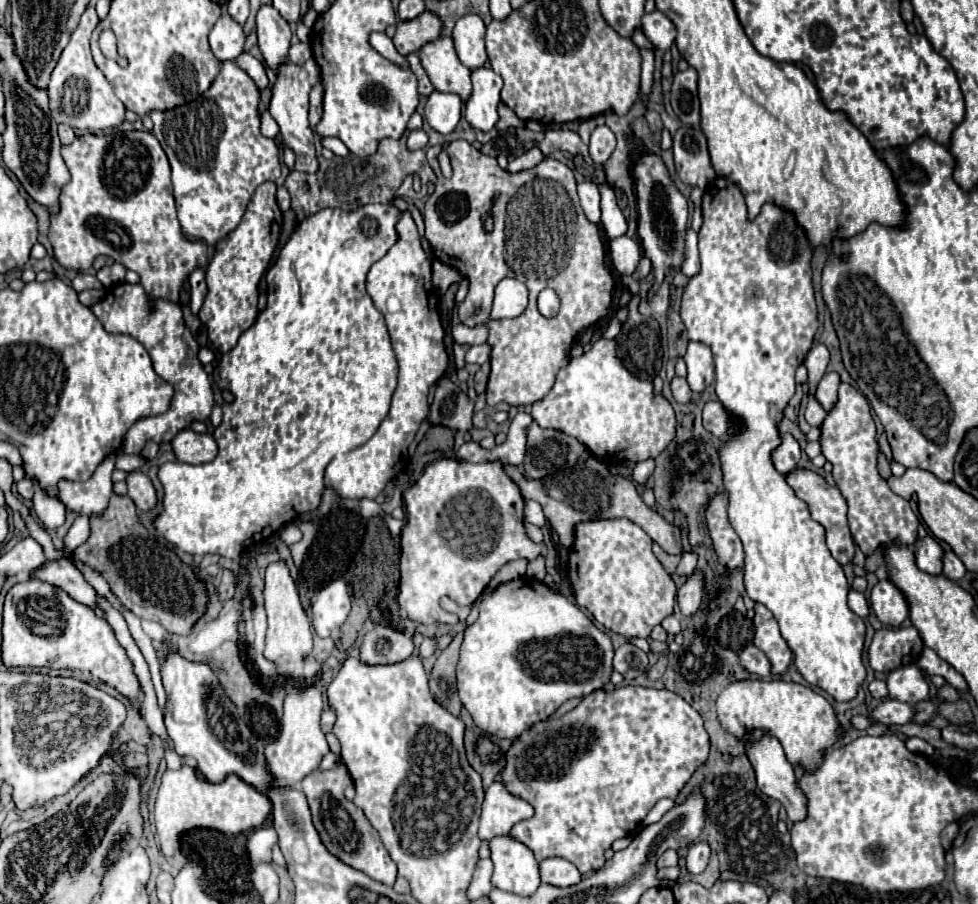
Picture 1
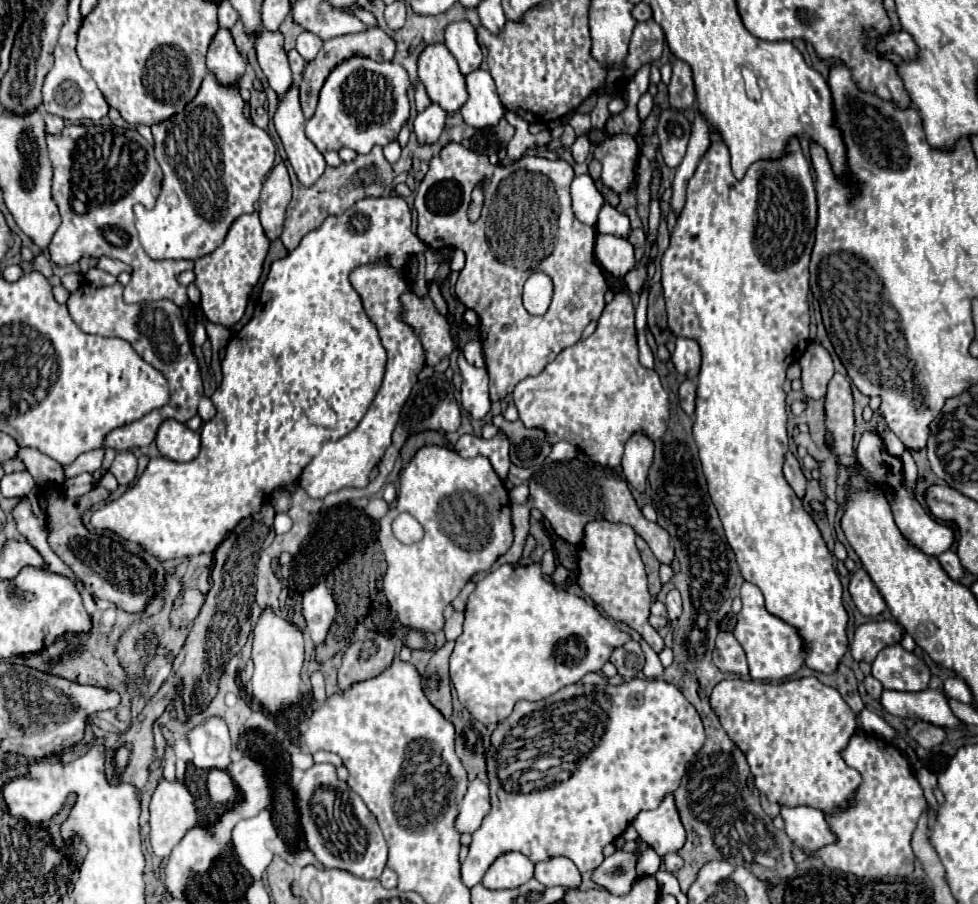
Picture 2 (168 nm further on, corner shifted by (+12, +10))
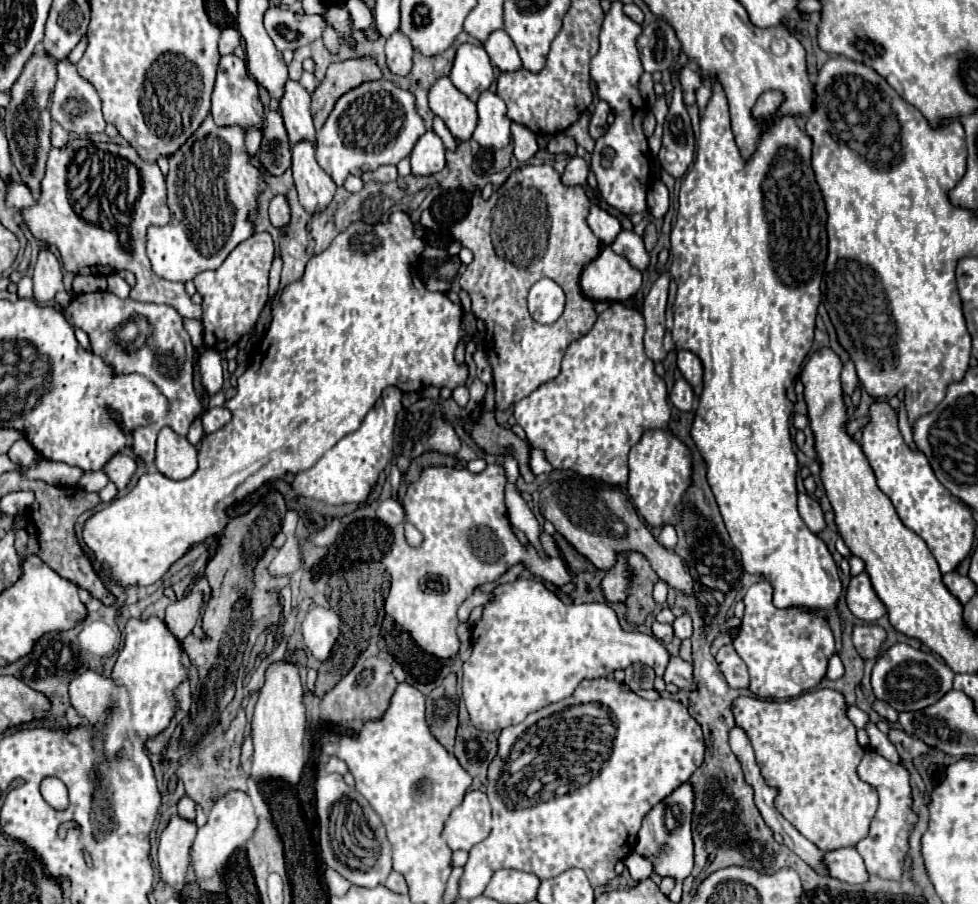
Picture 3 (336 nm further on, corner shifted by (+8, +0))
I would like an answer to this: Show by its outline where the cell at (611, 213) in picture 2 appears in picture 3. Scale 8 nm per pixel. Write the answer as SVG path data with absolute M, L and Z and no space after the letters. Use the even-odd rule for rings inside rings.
M622 231L610 245L618 255L626 257L638 271L646 271L650 265L650 255L644 249L644 241L634 231Z

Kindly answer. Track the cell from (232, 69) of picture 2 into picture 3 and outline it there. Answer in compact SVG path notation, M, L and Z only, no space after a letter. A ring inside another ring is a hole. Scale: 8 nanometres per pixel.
M226 55L220 59L210 113L212 113L212 119L216 121L216 125L220 125L220 127L240 125L246 133L250 129L262 129L264 105L262 105L260 95L258 95L258 83L248 75L246 63L242 59L238 59L236 55Z

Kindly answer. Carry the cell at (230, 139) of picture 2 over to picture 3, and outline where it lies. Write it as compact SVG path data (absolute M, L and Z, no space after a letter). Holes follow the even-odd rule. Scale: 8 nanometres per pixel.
M210 115L200 125L200 129L184 143L184 147L178 153L174 153L168 161L170 173L166 185L172 219L164 227L148 229L148 257L158 277L186 283L188 279L194 279L198 273L206 269L218 269L222 261L228 257L228 253L252 235L252 223L248 221L248 217L258 207L256 199L258 193L264 189L264 183L262 173L256 167L252 167L246 155L244 131L240 127L216 127Z

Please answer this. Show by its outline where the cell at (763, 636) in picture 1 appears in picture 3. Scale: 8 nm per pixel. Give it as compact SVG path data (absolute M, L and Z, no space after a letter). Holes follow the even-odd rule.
M760 581L752 585L744 597L746 613L734 639L734 649L748 665L750 691L764 699L792 699L814 689L826 675L830 657L836 653L834 635L822 611L814 609L776 609L772 603L772 585Z

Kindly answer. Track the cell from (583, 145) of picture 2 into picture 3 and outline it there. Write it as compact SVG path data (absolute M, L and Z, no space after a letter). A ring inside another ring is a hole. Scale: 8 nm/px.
M572 157L562 173L562 183L568 187L582 187L586 185L586 175L588 175L588 165L582 157Z

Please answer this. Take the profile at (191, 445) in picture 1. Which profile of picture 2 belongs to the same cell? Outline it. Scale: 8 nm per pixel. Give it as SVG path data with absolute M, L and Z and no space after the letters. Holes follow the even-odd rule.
M168 419L158 429L156 445L158 451L172 461L190 461L200 453L200 433L180 421Z

